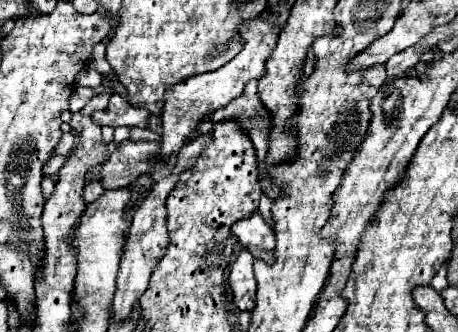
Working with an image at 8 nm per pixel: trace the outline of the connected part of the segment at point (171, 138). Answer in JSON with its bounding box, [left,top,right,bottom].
[157,16,279,160]

